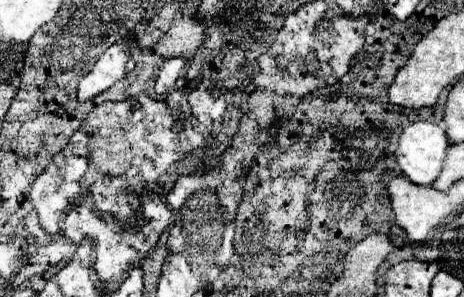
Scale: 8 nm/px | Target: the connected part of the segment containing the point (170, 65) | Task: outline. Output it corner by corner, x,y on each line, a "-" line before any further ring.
174,57
170,60
166,60
164,68
160,70
158,78
156,78
156,84
154,84
154,90
156,94
170,94
176,86
176,80
182,72
182,68
185,68
187,64
186,58

